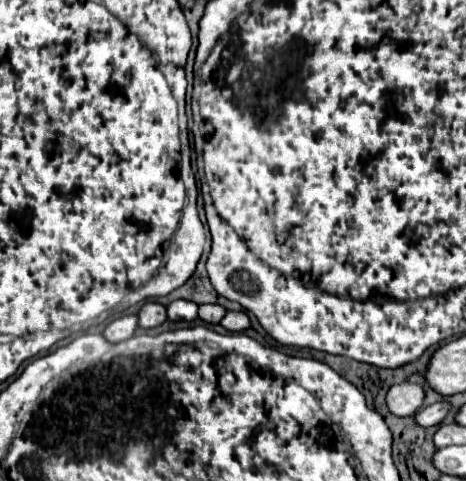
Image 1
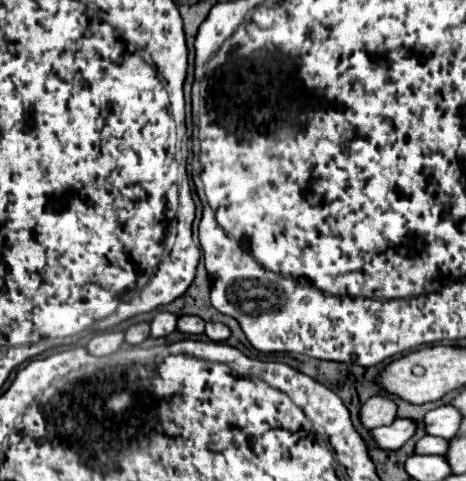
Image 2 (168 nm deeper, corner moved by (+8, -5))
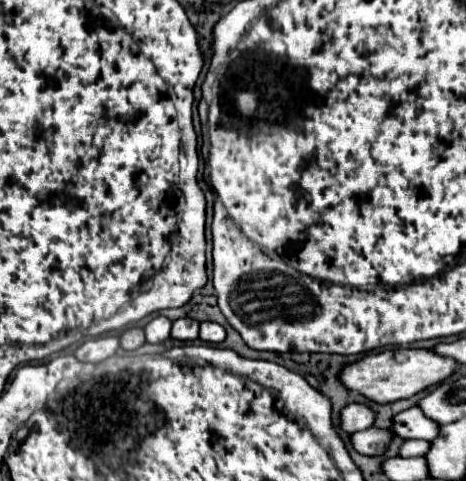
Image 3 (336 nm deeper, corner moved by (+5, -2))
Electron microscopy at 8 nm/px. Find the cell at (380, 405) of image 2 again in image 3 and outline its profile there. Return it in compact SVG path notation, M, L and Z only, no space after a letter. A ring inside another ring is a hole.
M349 404L341 412L341 428L349 434L371 428L375 422L375 412L367 404Z

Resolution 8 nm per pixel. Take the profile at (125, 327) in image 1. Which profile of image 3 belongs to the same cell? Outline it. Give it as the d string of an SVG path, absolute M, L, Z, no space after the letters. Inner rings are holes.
M97 336L97 338L89 338L85 340L77 350L75 356L81 362L101 362L113 354L117 354L119 350L119 336Z

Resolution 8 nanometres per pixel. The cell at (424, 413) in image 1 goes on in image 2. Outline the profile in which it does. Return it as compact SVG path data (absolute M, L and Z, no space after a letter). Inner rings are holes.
M396 419L392 425L372 429L370 435L380 449L396 451L414 435L414 431L416 431L416 423L412 423L410 419Z

